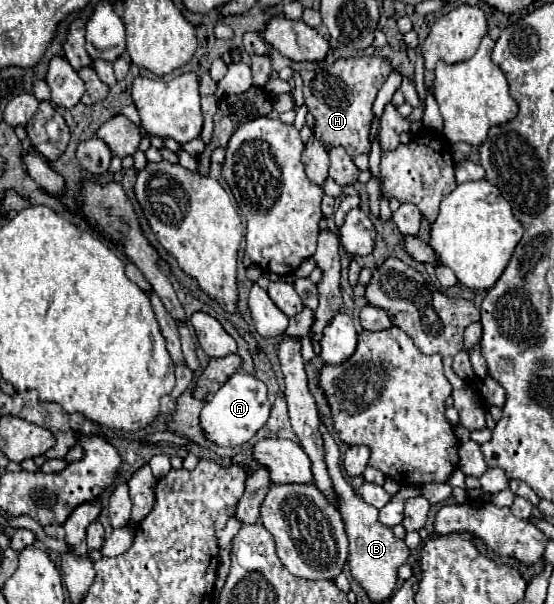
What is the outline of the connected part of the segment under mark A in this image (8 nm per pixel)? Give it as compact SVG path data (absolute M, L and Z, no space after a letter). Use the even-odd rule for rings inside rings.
M235 373L203 407L201 411L201 427L209 441L221 447L235 447L247 443L269 419L271 403L267 397L267 387L255 375Z

